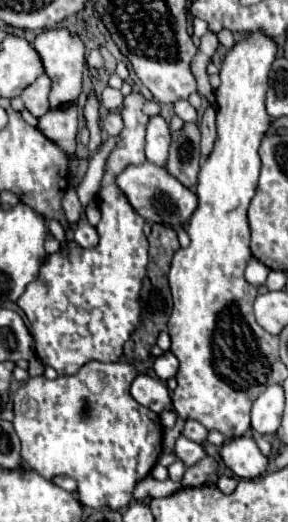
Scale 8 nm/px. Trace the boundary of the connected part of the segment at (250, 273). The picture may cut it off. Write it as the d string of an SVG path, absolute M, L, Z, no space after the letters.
M251 259L249 265L247 265L247 269L245 269L245 279L247 279L251 285L257 285L257 287L259 287L259 285L265 283L267 273L269 273L269 269L267 269L261 261Z

